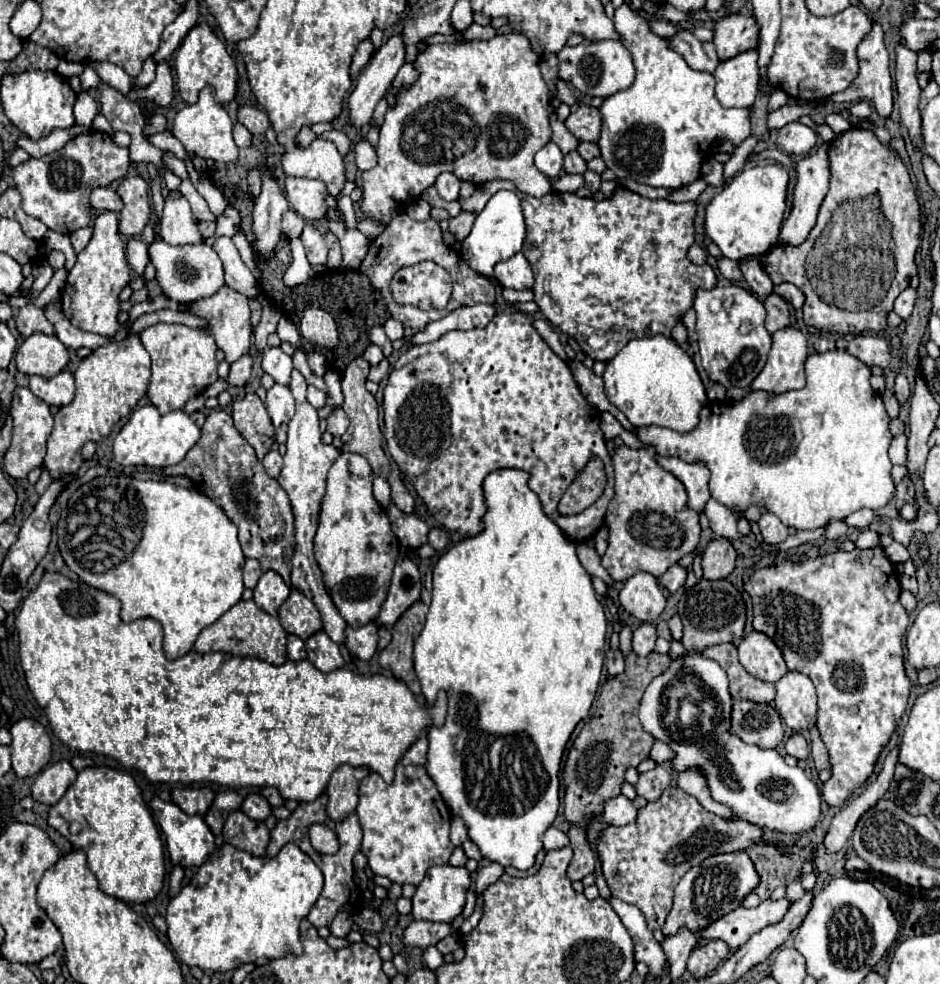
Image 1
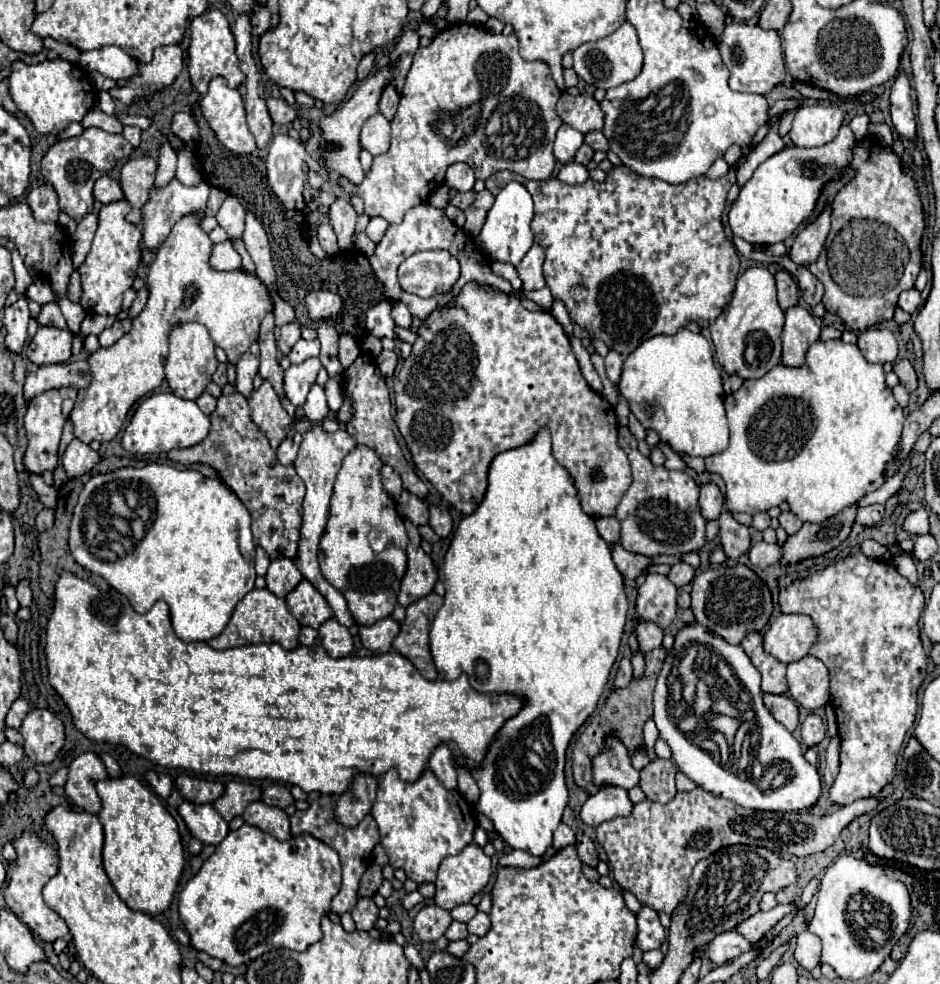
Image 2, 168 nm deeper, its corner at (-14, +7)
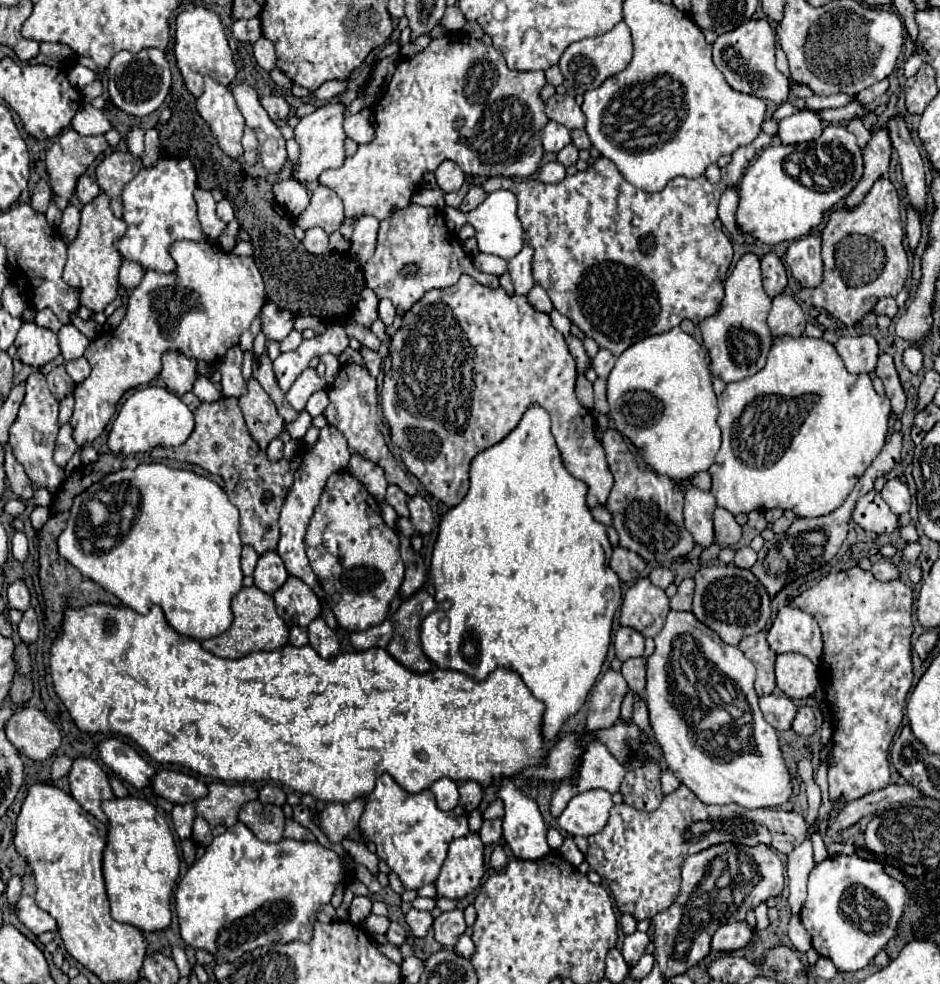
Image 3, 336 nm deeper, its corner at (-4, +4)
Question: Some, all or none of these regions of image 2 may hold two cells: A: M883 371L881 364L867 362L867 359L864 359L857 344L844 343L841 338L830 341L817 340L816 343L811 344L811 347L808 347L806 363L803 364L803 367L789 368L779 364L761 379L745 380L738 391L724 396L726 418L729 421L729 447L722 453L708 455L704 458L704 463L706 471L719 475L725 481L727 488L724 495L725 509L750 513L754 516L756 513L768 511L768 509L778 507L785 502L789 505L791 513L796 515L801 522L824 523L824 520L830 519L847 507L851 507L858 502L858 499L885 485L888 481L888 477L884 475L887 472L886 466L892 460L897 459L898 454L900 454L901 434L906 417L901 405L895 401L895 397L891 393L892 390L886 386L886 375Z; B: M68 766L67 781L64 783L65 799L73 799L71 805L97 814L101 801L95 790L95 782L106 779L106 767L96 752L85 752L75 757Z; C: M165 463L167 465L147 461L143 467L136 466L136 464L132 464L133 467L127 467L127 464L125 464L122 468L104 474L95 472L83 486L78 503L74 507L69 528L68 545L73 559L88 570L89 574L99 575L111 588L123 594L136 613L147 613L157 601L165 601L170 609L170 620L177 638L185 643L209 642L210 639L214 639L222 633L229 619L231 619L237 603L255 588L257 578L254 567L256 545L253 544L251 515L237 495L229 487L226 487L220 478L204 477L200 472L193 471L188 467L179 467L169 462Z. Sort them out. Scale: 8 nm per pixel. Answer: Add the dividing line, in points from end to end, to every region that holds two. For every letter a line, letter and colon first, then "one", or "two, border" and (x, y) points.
A: one
B: one
C: one

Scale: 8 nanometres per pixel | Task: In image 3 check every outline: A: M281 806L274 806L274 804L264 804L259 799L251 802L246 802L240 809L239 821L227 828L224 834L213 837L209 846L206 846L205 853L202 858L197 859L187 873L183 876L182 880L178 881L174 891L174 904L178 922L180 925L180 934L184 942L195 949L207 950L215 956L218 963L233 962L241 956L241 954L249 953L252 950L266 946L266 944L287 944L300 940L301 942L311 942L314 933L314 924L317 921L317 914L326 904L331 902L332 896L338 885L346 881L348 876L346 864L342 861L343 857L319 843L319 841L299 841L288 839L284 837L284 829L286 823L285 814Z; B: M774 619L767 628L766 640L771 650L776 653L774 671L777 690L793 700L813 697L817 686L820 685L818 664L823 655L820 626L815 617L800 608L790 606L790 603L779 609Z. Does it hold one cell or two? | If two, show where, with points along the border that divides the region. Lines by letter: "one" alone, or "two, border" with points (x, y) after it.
A: two, border (239, 821), (242, 821), (263, 841), (274, 842), (283, 836)
B: two, border (776, 655), (785, 652), (798, 652), (808, 657), (817, 665)

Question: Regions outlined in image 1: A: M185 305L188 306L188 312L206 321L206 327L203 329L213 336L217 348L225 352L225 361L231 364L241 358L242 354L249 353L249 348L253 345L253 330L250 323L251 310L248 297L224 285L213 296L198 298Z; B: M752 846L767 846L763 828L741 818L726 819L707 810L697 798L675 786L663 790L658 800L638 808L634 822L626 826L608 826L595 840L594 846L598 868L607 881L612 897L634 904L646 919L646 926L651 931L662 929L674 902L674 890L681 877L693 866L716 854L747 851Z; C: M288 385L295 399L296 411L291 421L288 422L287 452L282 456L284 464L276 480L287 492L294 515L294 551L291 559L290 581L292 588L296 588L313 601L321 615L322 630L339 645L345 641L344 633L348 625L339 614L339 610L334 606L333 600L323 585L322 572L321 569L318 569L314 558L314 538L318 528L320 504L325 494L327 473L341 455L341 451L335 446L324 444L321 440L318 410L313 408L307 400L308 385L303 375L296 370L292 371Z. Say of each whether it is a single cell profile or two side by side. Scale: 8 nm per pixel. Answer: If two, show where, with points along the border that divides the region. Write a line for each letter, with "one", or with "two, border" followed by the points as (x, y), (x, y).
A: one
B: one
C: one

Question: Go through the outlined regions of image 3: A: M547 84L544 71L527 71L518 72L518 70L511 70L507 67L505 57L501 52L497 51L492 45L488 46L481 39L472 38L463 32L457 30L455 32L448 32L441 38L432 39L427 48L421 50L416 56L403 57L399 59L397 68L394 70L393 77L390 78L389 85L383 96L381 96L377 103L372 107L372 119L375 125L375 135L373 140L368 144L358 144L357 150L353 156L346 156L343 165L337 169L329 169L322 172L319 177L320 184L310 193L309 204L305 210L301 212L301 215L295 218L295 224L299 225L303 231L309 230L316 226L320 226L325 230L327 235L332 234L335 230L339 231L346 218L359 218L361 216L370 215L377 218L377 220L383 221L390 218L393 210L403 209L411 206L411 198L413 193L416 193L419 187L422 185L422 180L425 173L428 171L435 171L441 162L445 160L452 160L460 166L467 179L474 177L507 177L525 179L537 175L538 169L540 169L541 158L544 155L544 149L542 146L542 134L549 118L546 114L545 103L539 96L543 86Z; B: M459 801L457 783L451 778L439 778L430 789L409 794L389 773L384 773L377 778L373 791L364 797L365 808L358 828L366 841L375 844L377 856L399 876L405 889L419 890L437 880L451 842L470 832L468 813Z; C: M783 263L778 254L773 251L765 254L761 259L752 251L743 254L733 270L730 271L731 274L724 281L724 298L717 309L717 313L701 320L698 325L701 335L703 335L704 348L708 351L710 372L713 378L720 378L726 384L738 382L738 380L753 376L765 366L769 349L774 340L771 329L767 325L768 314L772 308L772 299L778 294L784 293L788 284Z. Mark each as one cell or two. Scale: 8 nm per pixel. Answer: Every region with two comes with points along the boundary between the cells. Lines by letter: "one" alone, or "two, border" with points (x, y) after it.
A: two, border (320, 183), (326, 184), (342, 201), (343, 214), (346, 217)
B: two, border (430, 788), (436, 805), (440, 809), (447, 811), (458, 805)
C: two, border (760, 259), (761, 283), (765, 293), (771, 299)

